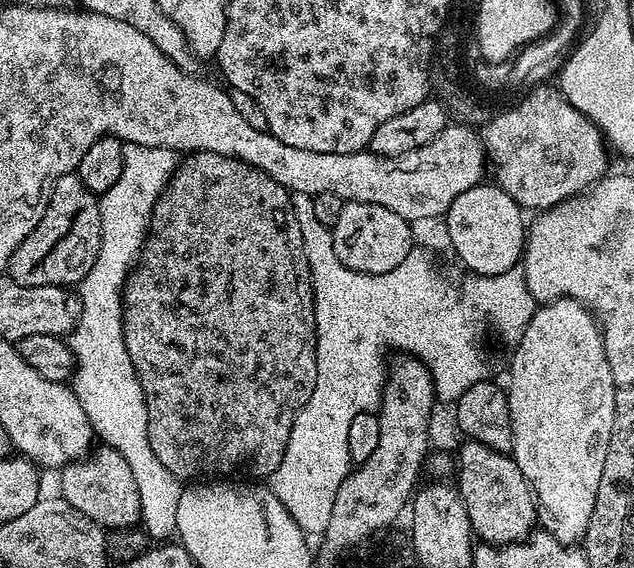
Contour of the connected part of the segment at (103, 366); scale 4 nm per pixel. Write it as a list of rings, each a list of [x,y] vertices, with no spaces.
[[[124,144],[123,147],[123,166],[121,167],[121,179],[117,179],[117,183],[113,183],[113,187],[109,187],[109,191],[105,191],[99,197],[99,214],[101,215],[101,247],[97,259],[93,263],[93,267],[89,267],[89,271],[83,276],[83,280],[77,286],[77,296],[79,298],[79,321],[72,327],[70,333],[66,334],[65,340],[67,346],[71,349],[71,354],[75,356],[75,371],[73,374],[73,388],[77,399],[81,403],[81,411],[85,411],[85,415],[91,424],[91,432],[102,444],[108,445],[110,449],[115,449],[121,455],[121,459],[125,459],[125,463],[129,463],[130,469],[133,471],[133,480],[137,483],[137,496],[141,499],[141,529],[144,529],[149,536],[152,537],[152,542],[163,543],[168,539],[176,536],[175,528],[177,527],[177,499],[181,499],[181,491],[183,485],[180,478],[173,475],[173,471],[165,468],[161,459],[157,459],[157,455],[153,455],[153,447],[149,447],[149,411],[145,403],[145,395],[141,391],[141,383],[137,379],[137,371],[133,367],[133,359],[129,359],[129,351],[125,347],[125,335],[123,334],[123,287],[127,284],[127,276],[130,275],[132,269],[139,263],[139,257],[143,253],[143,244],[147,241],[147,228],[151,225],[151,212],[157,203],[157,199],[161,195],[163,188],[169,183],[169,179],[175,174],[175,166],[177,164],[176,150],[166,149],[166,147],[145,147],[144,145],[129,145]]]

